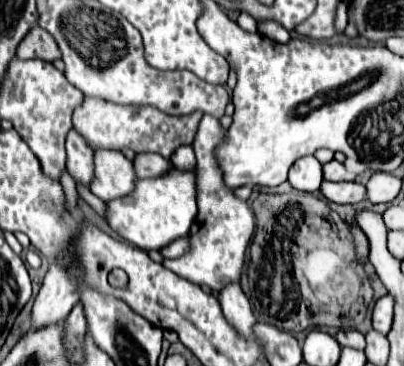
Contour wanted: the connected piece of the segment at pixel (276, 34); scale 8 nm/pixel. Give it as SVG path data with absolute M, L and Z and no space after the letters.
M268 21L268 23L260 25L258 31L260 31L262 35L266 35L268 39L278 41L278 43L288 43L288 41L290 41L290 33L284 31L284 27L280 27L280 25L274 23L274 21Z

